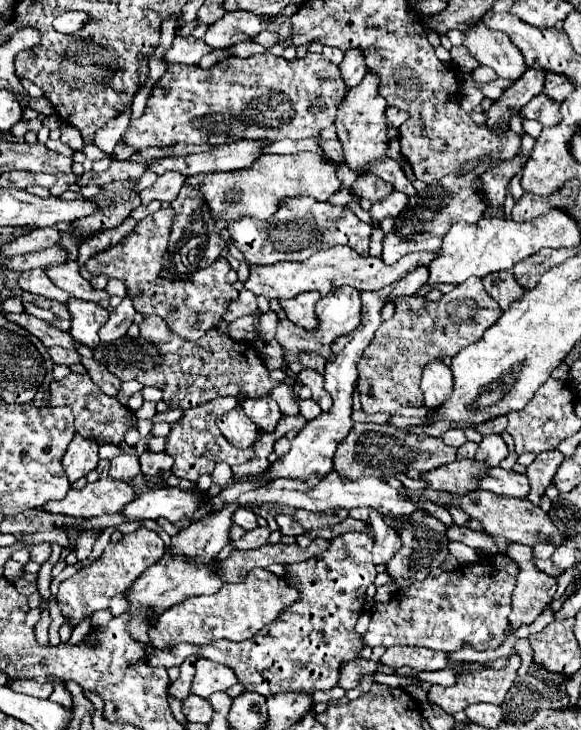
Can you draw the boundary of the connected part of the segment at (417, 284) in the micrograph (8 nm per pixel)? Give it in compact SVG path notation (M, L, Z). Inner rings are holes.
M417 267L415 271L407 273L401 281L397 281L397 287L391 293L391 299L399 295L415 295L423 287L423 279L427 279L427 267Z

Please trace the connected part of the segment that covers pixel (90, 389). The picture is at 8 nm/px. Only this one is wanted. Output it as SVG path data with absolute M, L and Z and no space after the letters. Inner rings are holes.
M69 373L65 379L61 381L51 381L51 405L67 405L71 407L73 415L75 415L75 429L81 437L85 439L95 439L99 445L103 443L111 443L111 445L119 445L125 441L125 433L129 429L135 427L133 419L131 419L131 411L127 407L123 407L117 397L109 397L105 395L87 373Z

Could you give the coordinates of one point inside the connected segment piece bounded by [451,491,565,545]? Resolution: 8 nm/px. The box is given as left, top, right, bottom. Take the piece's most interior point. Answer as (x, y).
(519, 520)

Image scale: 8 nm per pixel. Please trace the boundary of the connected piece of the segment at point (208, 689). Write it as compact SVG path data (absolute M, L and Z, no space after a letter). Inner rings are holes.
M197 659L195 669L197 673L191 683L191 693L199 697L209 697L215 691L227 691L231 685L237 683L235 673L231 669L209 659Z

